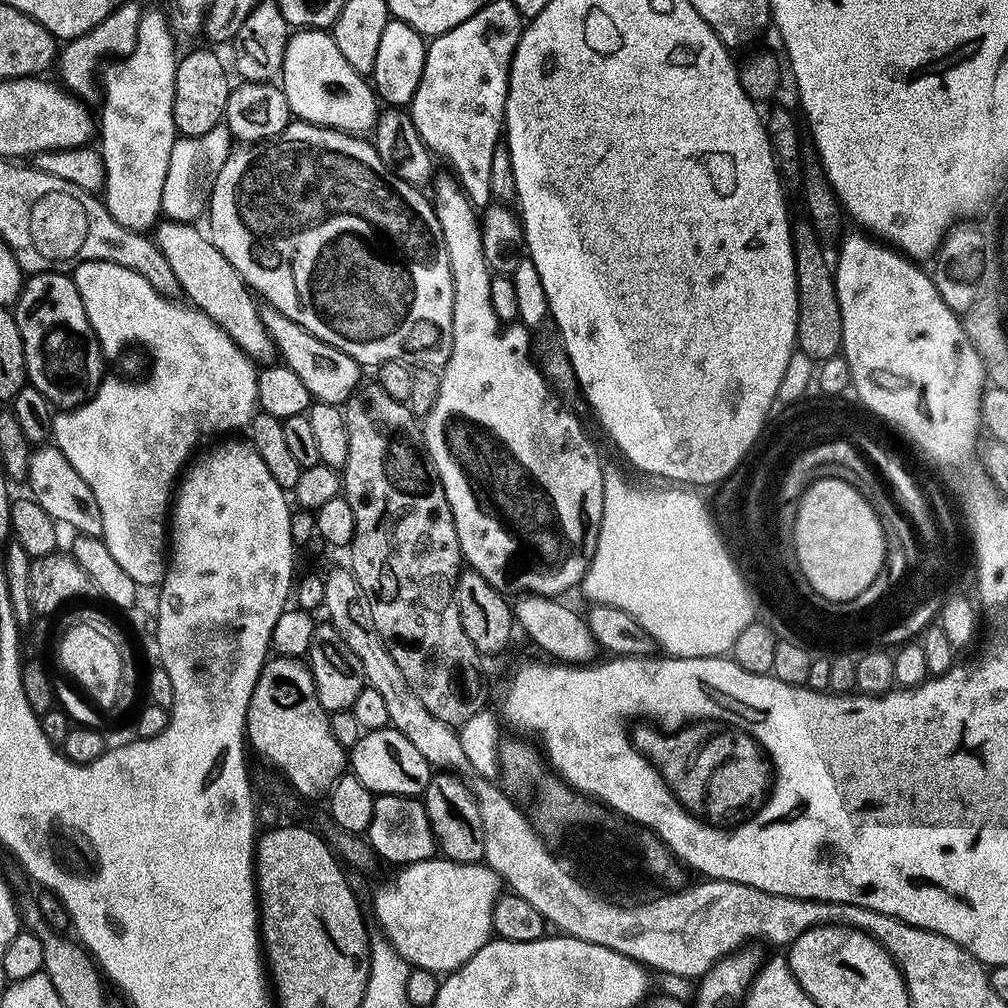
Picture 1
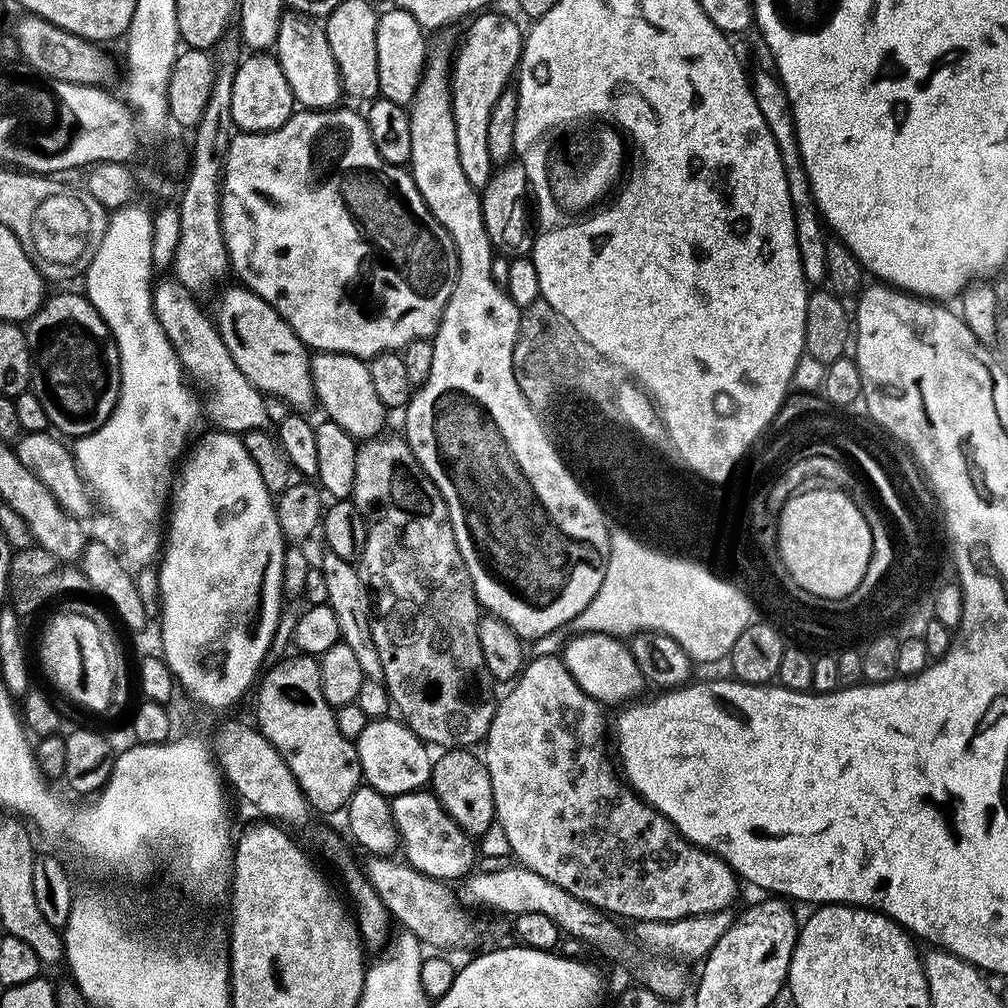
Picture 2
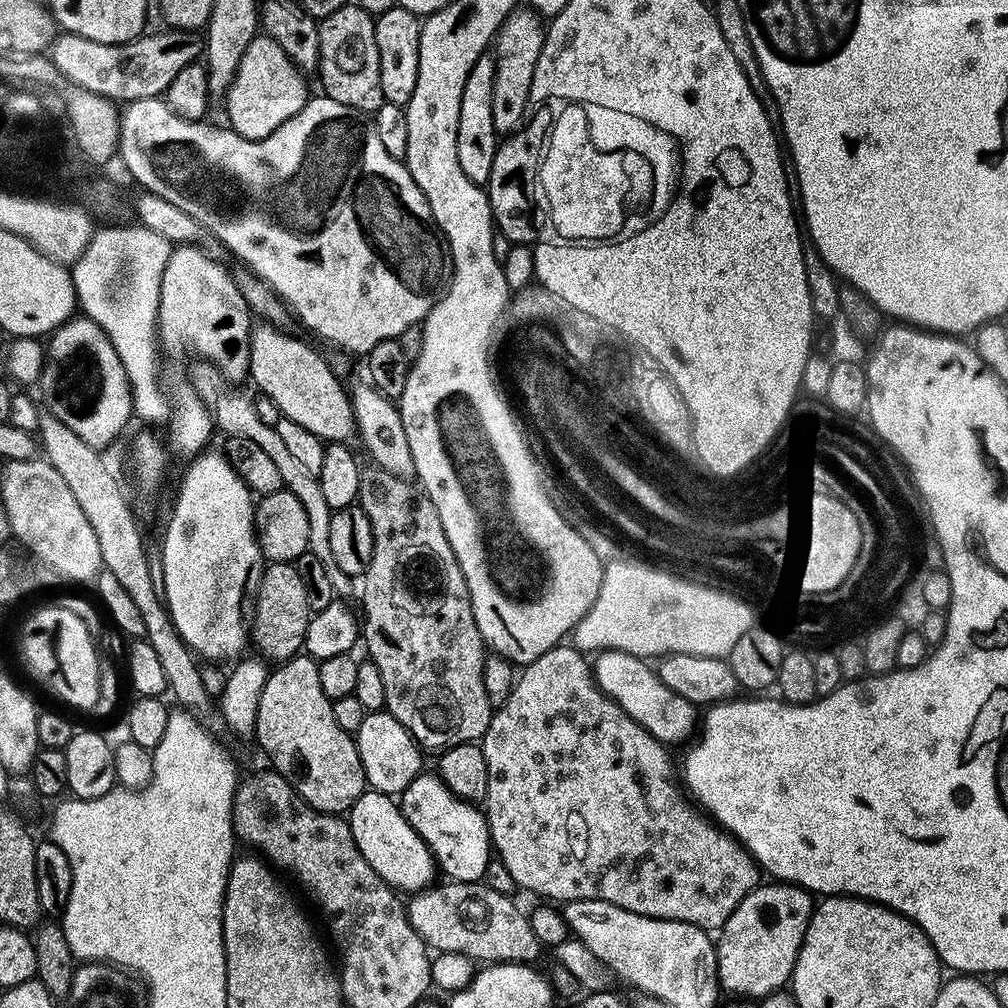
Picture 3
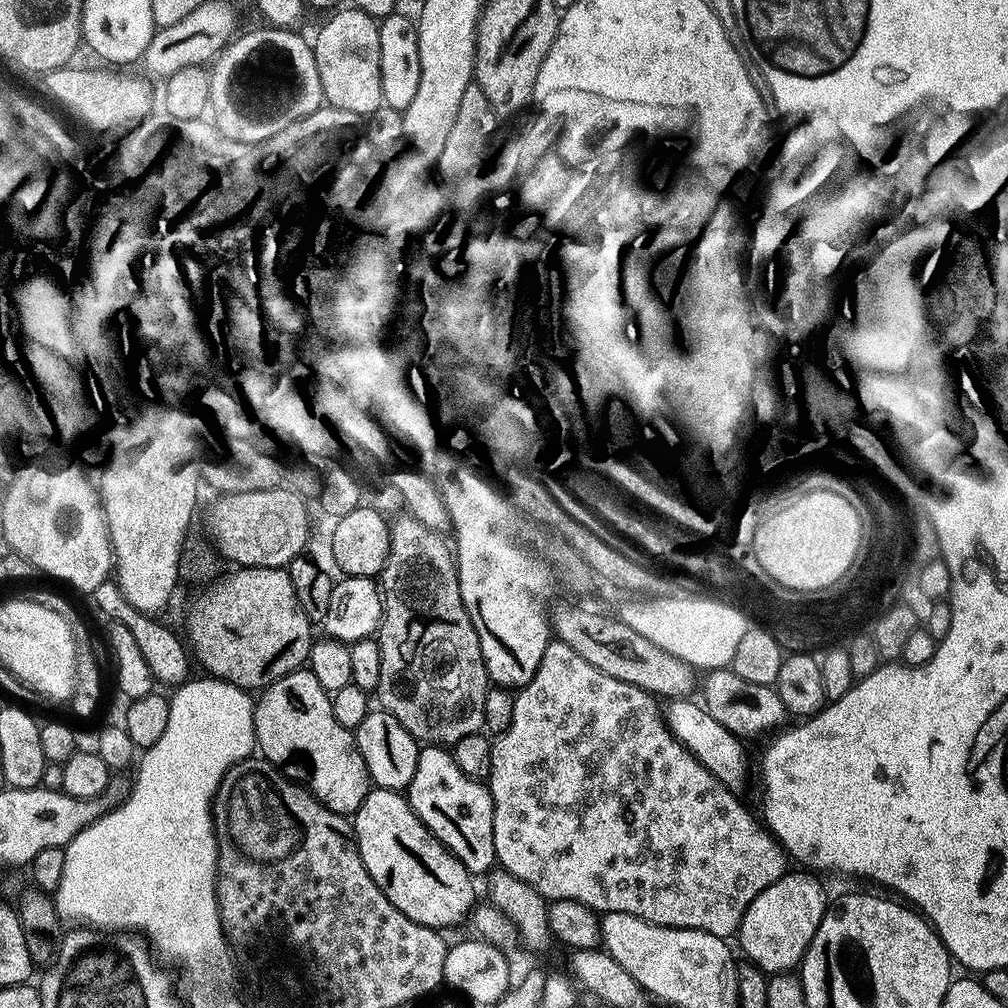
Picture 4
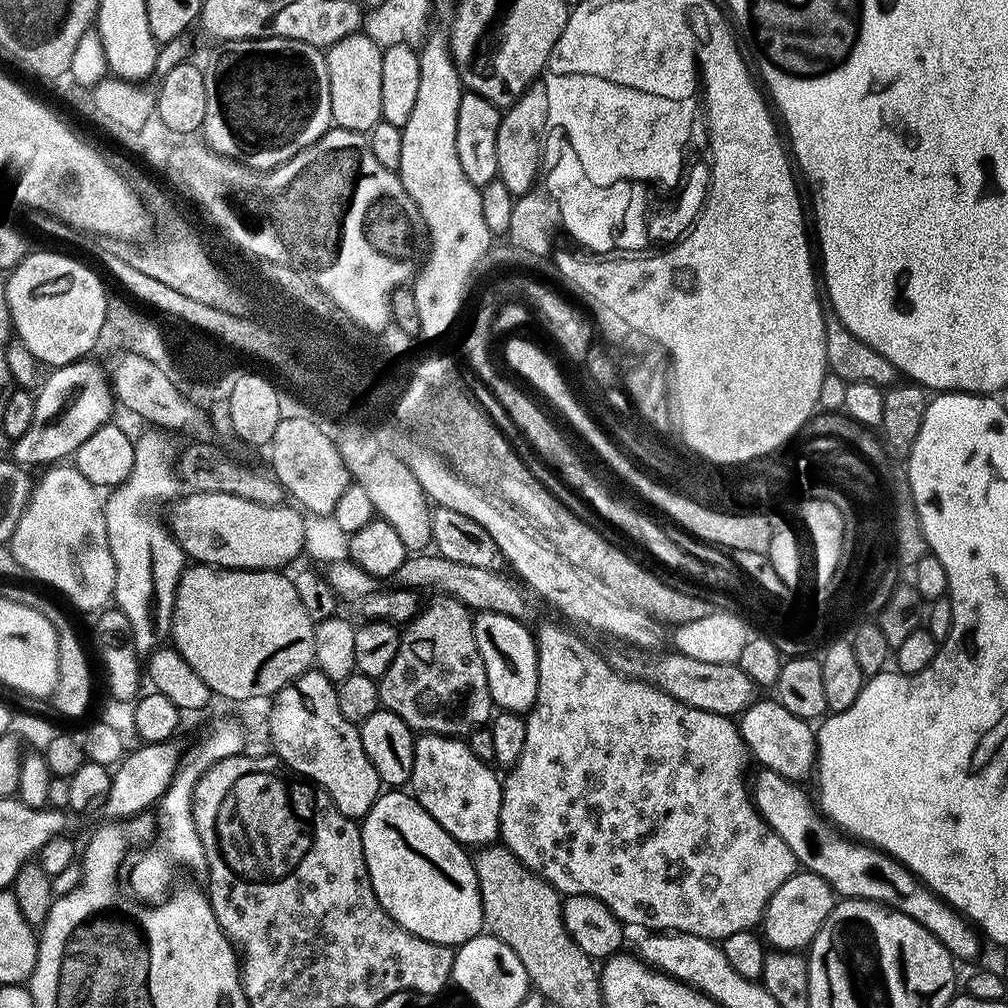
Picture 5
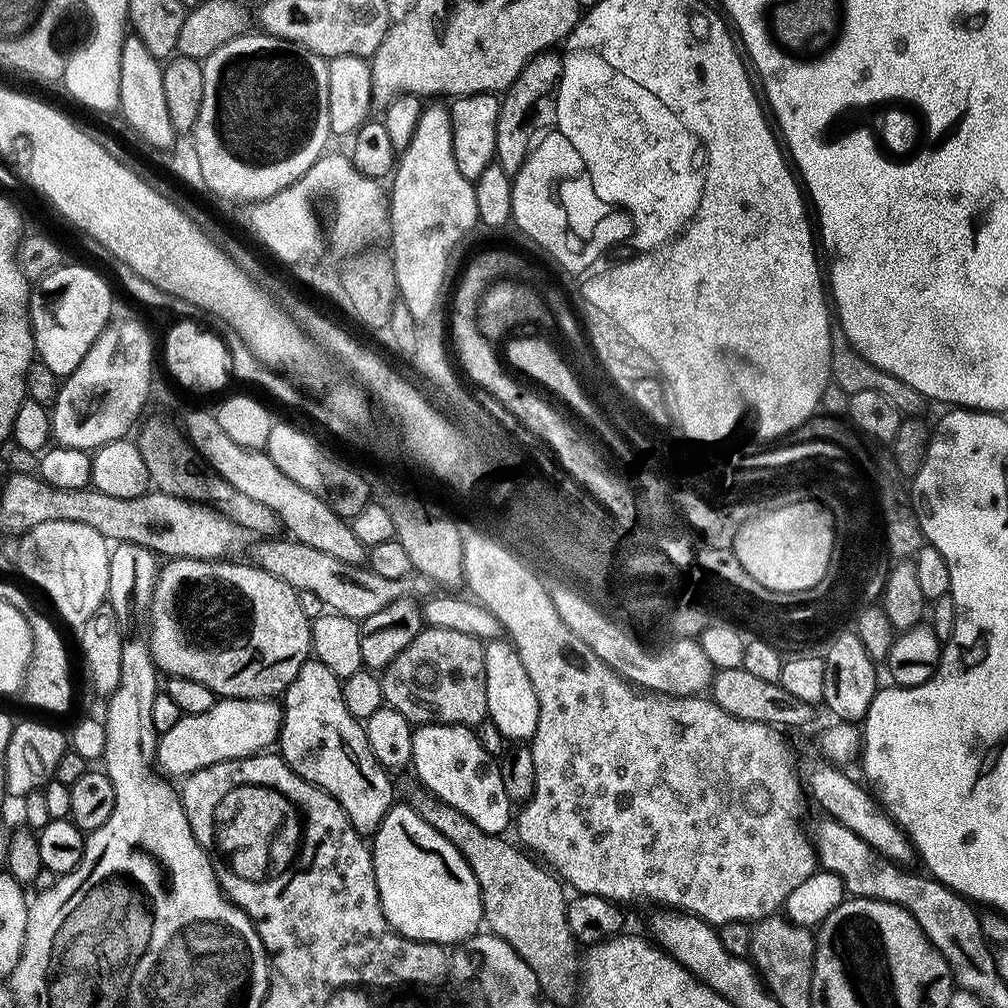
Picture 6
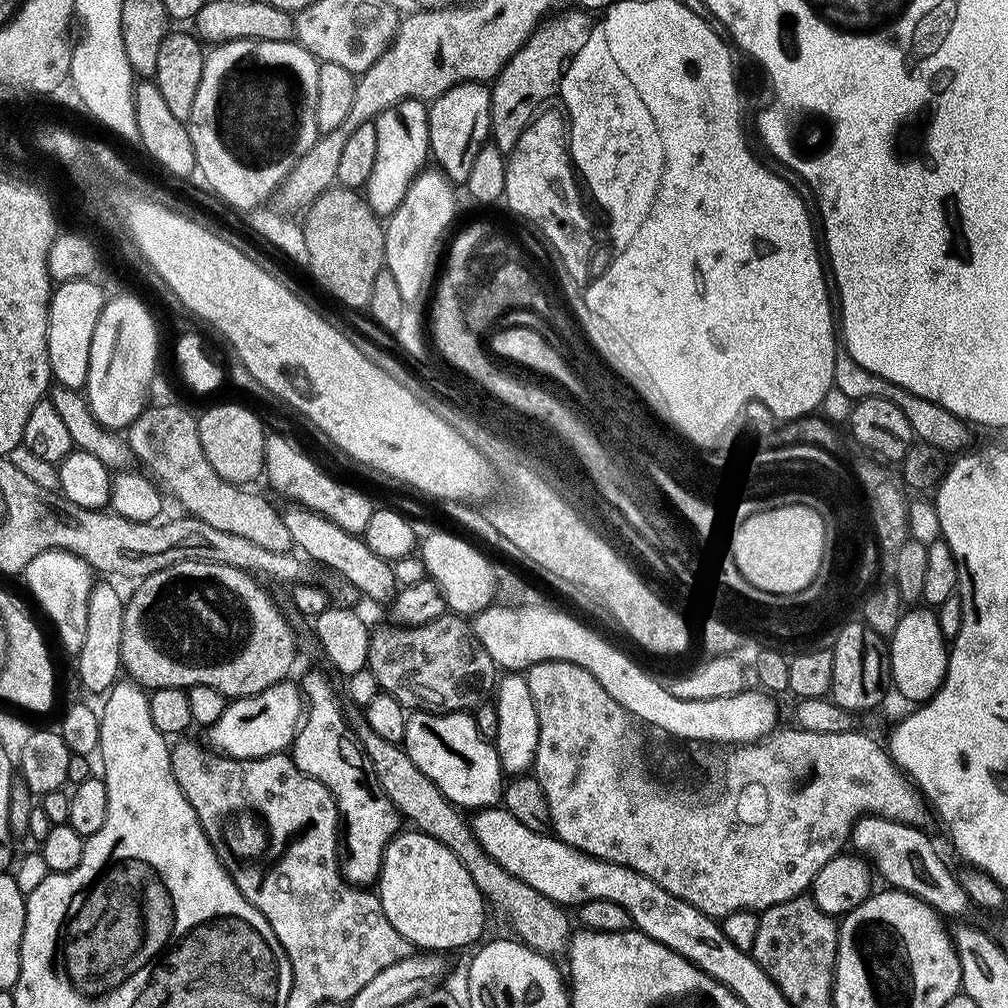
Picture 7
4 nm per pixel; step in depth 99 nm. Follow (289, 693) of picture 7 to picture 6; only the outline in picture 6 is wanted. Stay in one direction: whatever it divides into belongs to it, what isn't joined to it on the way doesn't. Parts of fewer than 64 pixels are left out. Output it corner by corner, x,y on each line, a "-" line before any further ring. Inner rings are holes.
227,698
217,699
206,714
181,715
179,722
170,730
159,733
156,741
156,763
165,777
183,778
191,772
202,770
206,766
214,766
218,762
227,760
241,760
244,756
255,756
277,743
280,739
280,723
284,721
281,705
275,699
265,698
263,700
229,700

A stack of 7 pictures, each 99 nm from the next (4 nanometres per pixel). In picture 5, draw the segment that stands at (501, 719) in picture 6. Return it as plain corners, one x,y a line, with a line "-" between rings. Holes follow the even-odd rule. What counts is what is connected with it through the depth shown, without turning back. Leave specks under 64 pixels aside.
477,612
472,621
474,638
478,642
478,654
482,654
482,666
486,666
486,682
490,686
492,703
505,712
527,713
536,700
536,637
530,628
528,632
528,627
525,621
497,612

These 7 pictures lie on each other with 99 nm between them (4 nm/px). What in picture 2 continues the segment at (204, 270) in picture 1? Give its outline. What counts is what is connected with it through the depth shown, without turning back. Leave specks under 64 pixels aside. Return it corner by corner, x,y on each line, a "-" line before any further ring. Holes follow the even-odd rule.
251,287
228,288
220,296
214,321
234,365
260,392
285,400
289,409
308,410
314,404
309,349
269,304

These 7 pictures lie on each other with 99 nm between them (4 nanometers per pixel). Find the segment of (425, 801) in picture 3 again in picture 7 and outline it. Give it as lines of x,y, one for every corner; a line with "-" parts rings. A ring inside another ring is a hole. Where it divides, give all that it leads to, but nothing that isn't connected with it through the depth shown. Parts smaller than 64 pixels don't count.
417,712
408,716
402,747
410,762
442,790
442,794
460,810
491,808
502,796
502,769
495,743
486,738
476,725
475,715
468,712

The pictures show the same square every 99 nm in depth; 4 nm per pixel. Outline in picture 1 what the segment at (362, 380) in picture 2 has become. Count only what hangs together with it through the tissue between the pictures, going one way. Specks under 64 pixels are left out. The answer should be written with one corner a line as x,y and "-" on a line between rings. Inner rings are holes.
261,307
260,317
270,334
279,359
287,368
294,370
294,374
298,374
298,378
302,378
306,390
310,390
313,401
322,404
343,405
344,401
350,399
353,392
360,387
362,366
357,360
350,358
342,350
314,338
314,334
310,334
305,328
298,326
298,322
290,322
290,318
283,316
274,307

